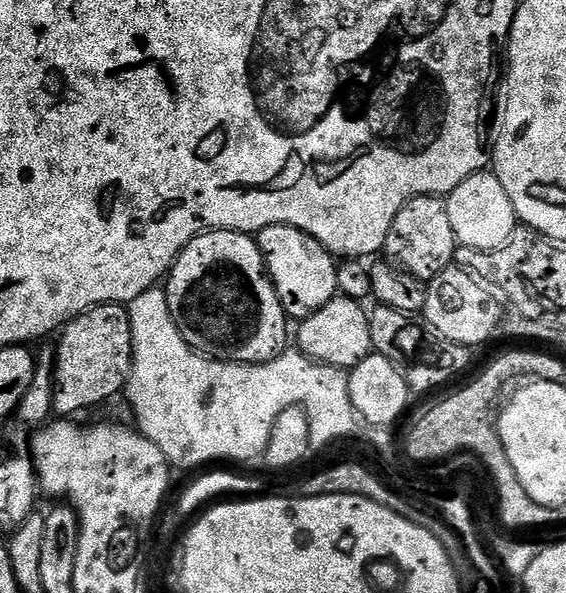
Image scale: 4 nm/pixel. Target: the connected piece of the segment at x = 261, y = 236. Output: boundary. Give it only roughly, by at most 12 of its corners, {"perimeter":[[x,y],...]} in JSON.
{"perimeter":[[291,225],[256,232],[290,320],[338,294],[338,264]]}

